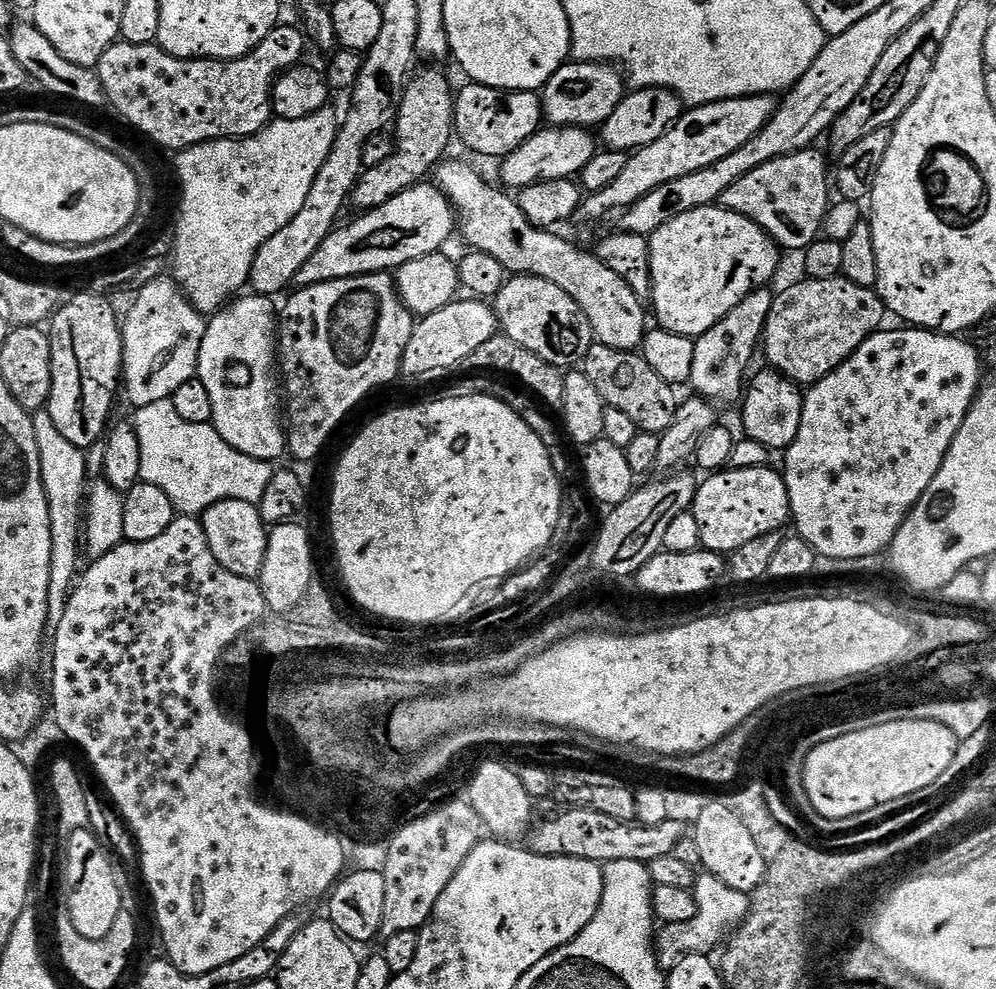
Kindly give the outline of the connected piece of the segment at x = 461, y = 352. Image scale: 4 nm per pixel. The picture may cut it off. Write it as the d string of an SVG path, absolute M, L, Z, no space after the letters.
M457 298L452 303L442 306L442 310L434 310L434 314L419 317L418 323L410 334L410 342L406 342L406 350L402 354L400 371L408 376L428 376L431 372L440 372L443 368L456 368L462 362L462 358L470 358L478 346L490 342L492 336L497 335L496 309L491 303L480 298Z

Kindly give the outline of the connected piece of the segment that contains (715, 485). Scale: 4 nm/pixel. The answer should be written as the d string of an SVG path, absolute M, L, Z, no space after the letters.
M772 466L733 468L711 473L699 481L690 509L698 522L699 547L705 552L731 554L762 534L781 531L790 520L788 491L783 475Z

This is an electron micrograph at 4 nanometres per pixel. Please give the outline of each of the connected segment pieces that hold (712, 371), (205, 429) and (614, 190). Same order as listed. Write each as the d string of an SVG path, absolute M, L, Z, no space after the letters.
M771 287L756 288L746 298L742 298L742 302L738 302L738 306L734 306L734 310L730 310L730 314L722 318L722 322L698 337L694 350L694 374L690 381L691 387L696 387L693 388L695 395L720 406L732 404L735 400L737 403L743 397L746 377L749 375L748 367L752 364L752 355L761 347L773 299Z
M171 400L136 408L134 414L136 414L134 423L138 434L138 450L142 450L140 480L150 486L158 486L158 490L163 490L177 513L199 517L210 506L223 500L241 500L259 505L262 494L266 494L266 486L270 486L270 478L274 471L273 461L250 458L250 454L234 450L234 446L230 446L221 438L218 430L211 424L186 422L186 418L178 418L178 410L174 410Z
M769 94L689 107L676 125L658 138L658 142L650 142L645 148L631 153L626 166L622 166L622 174L618 174L610 186L583 197L579 219L600 220L611 212L623 213L634 202L646 198L646 194L658 190L658 186L666 186L666 182L674 182L674 178L686 178L686 174L694 174L694 170L706 170L706 166L714 166L714 162L730 158L734 150L746 146L746 142L750 142L750 138L754 138L754 134L758 134L766 122L770 122L777 103L777 97Z

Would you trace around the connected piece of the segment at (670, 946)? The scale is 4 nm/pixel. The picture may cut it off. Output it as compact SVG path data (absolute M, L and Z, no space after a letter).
M701 875L696 881L694 895L696 916L690 918L690 922L666 924L655 933L654 951L661 969L671 970L678 962L682 962L684 956L703 956L715 953L716 947L719 949L727 945L728 941L740 931L744 920L749 915L749 893L734 890L726 886L726 882L713 876Z

